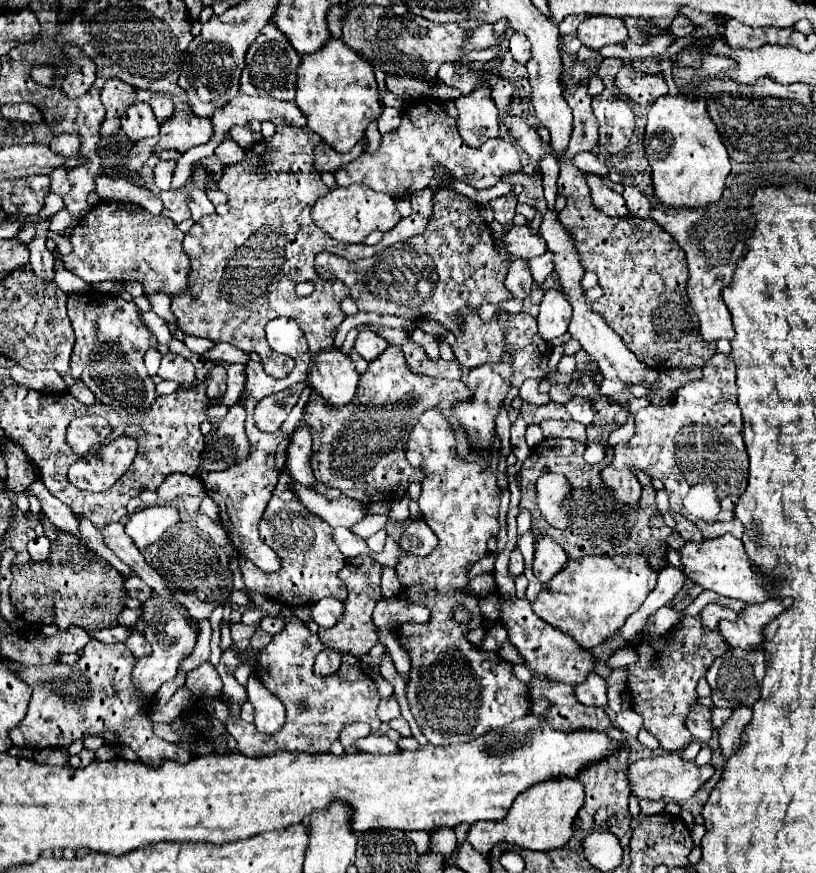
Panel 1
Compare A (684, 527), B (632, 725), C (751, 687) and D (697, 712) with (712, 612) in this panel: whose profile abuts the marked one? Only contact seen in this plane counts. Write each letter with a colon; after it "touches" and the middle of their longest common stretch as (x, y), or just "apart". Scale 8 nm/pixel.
A: apart
B: apart
C: apart
D: apart

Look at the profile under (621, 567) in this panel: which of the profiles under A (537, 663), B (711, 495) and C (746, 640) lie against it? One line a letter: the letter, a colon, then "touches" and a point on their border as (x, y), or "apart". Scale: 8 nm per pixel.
A: touches (558, 628)
B: apart
C: apart

